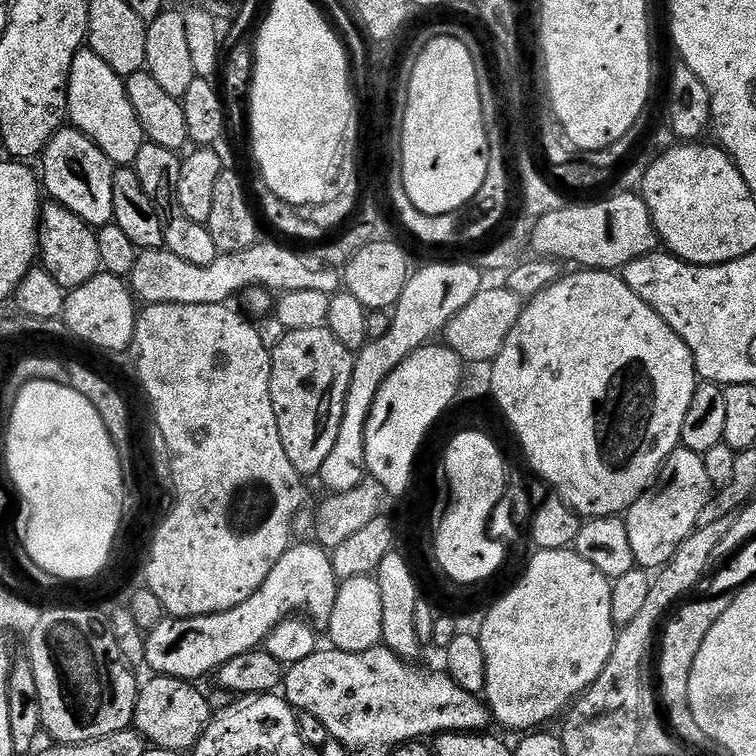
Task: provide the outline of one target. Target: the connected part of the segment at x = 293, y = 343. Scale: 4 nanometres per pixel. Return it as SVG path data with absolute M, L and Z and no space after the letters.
M327 326L285 331L283 335L271 349L270 398L274 402L274 418L278 418L278 434L282 434L282 446L294 470L301 478L315 477L338 439L356 358Z

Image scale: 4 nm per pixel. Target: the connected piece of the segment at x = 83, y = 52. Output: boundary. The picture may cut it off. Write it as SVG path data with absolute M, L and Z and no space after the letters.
M87 46L76 53L70 66L68 120L71 127L84 132L115 166L135 165L138 150L142 150L146 143L124 82L125 77L114 74L114 70L110 70L110 66L106 66L106 62L102 62L102 58L98 58L98 54L94 54Z

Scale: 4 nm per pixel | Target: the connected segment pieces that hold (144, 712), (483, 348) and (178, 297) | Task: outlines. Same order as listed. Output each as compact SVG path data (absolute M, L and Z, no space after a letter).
M153 675L139 685L132 723L135 731L144 737L152 748L164 748L169 754L191 753L212 721L214 709L208 704L207 695L199 692L195 683Z
M506 286L481 287L477 296L467 306L462 306L462 310L454 314L454 318L450 318L442 333L443 343L469 365L484 363L487 365L495 360L510 330L514 330L516 320L520 317L521 307L521 297L514 295Z
M257 242L251 248L237 252L221 252L210 266L193 266L182 262L178 254L167 248L149 248L136 257L130 277L133 297L145 305L185 304L206 306L207 304L228 304L231 296L239 297L249 288L267 288L273 294L294 290L318 290L335 294L342 288L342 272L326 262L318 262L314 254L295 252L287 243L263 244Z

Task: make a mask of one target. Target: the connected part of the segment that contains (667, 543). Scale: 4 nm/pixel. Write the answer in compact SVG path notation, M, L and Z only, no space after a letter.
M683 446L674 449L652 487L641 494L638 502L629 506L623 517L637 565L644 570L663 568L678 546L682 546L688 535L696 531L698 514L702 514L706 502L713 495L714 489L710 477L706 475L703 455Z

